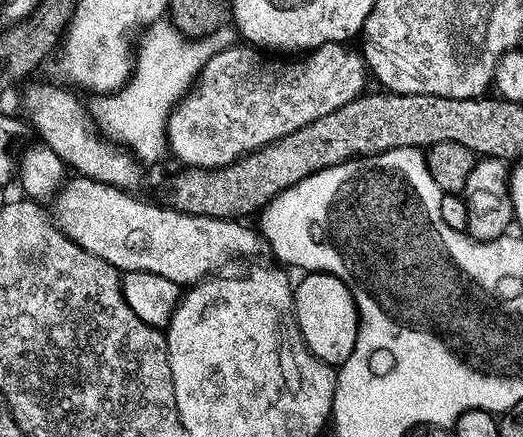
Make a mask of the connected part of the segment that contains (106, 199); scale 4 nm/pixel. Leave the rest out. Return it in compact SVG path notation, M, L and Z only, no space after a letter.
M74 175L61 185L54 197L51 214L65 236L118 272L151 272L180 286L200 282L224 269L221 268L224 264L233 264L266 251L267 244L260 231L256 227L248 228L245 225L248 223L240 219L187 215L175 211L170 205L157 206L133 196L136 195L126 189Z

